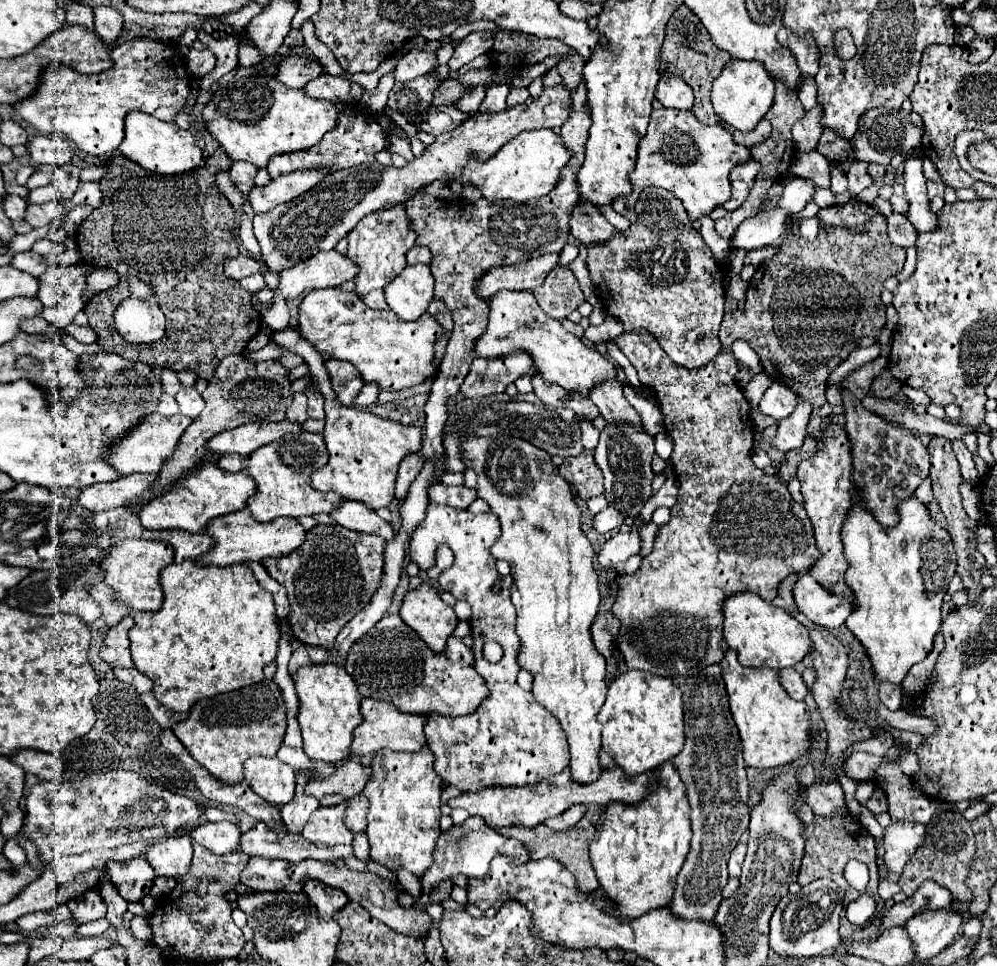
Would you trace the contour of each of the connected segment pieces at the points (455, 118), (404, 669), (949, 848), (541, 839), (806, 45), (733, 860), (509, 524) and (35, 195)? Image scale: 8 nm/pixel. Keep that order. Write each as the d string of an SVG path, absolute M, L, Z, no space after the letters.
M429 108L427 110L427 122L423 122L417 130L425 130L433 136L439 136L443 132L451 132L461 122L465 122L469 114L457 110L457 108Z
M399 616L381 618L373 630L357 640L349 650L345 670L363 696L389 700L401 712L463 716L473 714L489 696L485 680L475 670L473 650L461 638L451 636L445 652L435 654Z
M941 812L937 816L931 818L931 822L927 824L927 840L925 846L921 846L905 864L899 886L907 896L913 896L913 892L919 888L921 882L925 880L933 880L939 886L947 888L953 896L953 900L959 904L959 912L967 918L969 914L969 902L973 900L971 890L967 888L965 880L969 878L969 870L971 864L975 860L975 834L971 830L969 820L965 820L961 814L957 812Z
M581 818L581 820L577 822L577 826L565 830L565 832L551 832L547 826L541 824L541 826L535 826L533 830L527 830L527 832L525 832L525 830L519 832L519 830L515 828L513 836L519 838L519 840L523 840L523 842L531 848L531 858L533 858L533 860L539 860L539 858L545 858L545 856L551 856L551 858L555 858L555 860L561 860L561 862L577 876L579 886L581 886L585 892L593 892L593 890L599 888L595 870L593 870L591 860L589 860L589 844L591 844L591 840L593 840L593 836L595 836L595 826L591 824L589 818Z
M781 26L779 32L777 32L777 40L779 40L781 46L785 46L785 48L789 48L793 52L793 56L797 58L797 64L799 64L799 68L803 72L803 78L813 76L819 70L817 44L815 44L811 32L807 32L805 36L797 36L789 28Z
M737 844L731 852L731 858L729 858L729 876L735 876L739 878L741 874L741 864L743 864L743 858L745 858L745 850L747 850L747 844Z
M475 436L461 442L459 450L461 460L465 460L463 484L467 488L475 488L477 496L491 506L491 512L501 522L501 536L491 546L491 554L497 560L507 560L511 566L511 600L517 608L517 636L521 638L519 664L535 676L533 694L537 702L553 712L553 716L557 716L567 734L573 780L593 782L597 780L601 770L597 758L601 750L601 724L597 722L597 714L607 698L607 672L605 658L601 658L601 654L593 648L593 640L589 636L589 624L595 620L601 600L597 572L593 568L595 550L581 530L581 514L571 496L571 488L559 476L559 470L551 462L551 456L521 438Z
M51 182L49 186L43 186L43 188L35 188L35 190L31 190L27 202L29 202L29 204L45 204L45 202L59 200L59 198L61 198L61 194L59 194L57 186Z

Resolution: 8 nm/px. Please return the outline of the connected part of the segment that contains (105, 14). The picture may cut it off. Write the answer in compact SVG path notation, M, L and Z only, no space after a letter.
M109 6L95 8L95 32L103 38L107 46L117 42L123 34L123 16L119 10Z

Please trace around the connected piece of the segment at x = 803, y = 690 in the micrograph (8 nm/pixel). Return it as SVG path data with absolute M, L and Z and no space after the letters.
M795 668L779 670L779 682L781 682L781 686L787 690L787 694L789 694L793 700L805 700L805 696L807 696L807 686L805 686L801 674L795 672Z

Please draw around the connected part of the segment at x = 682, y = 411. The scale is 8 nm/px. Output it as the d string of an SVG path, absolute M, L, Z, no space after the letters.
M647 330L625 332L615 342L637 370L641 384L657 396L665 428L675 442L671 462L679 484L679 498L671 508L671 520L659 528L653 552L643 558L637 572L617 578L619 592L613 614L629 630L621 632L619 650L629 668L665 676L683 688L687 676L723 660L729 646L721 632L721 604L731 594L755 592L771 602L777 596L779 584L789 574L811 570L821 552L815 546L813 524L805 508L791 498L777 474L767 476L749 458L753 450L751 404L735 382L739 368L733 354L721 350L707 366L689 370L675 364Z

